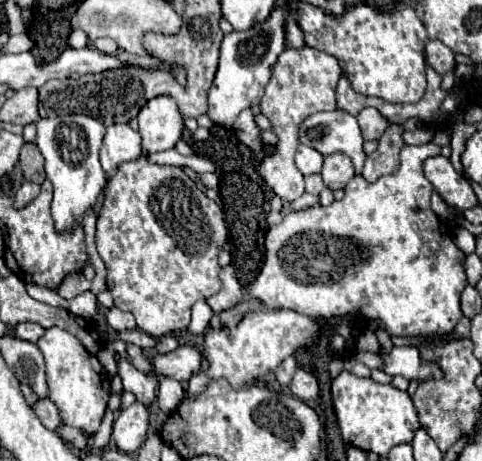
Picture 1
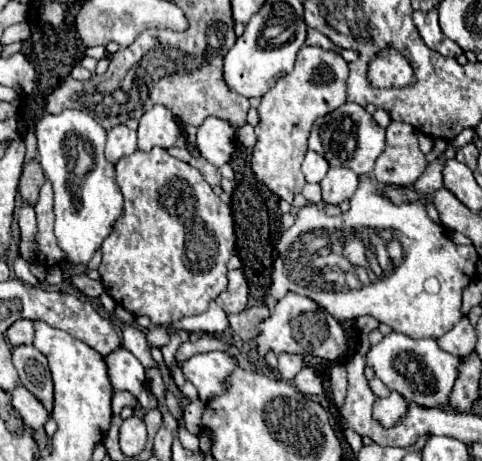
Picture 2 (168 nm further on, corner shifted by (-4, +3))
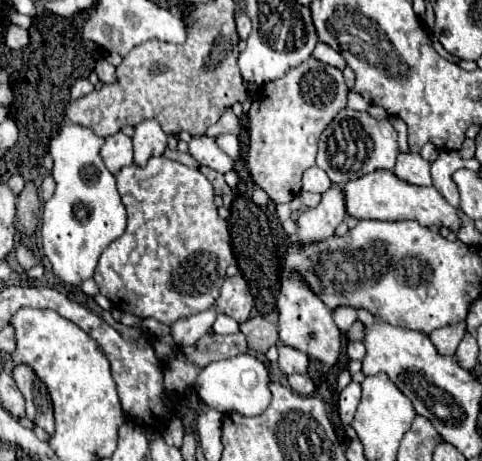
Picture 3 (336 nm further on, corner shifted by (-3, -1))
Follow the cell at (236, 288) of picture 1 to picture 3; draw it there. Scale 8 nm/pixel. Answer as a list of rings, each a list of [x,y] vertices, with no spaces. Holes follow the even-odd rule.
[[[233,276],[225,278],[221,286],[221,296],[215,302],[215,308],[237,322],[245,322],[249,318],[249,312],[253,308],[253,296],[249,292],[247,282],[243,276]]]

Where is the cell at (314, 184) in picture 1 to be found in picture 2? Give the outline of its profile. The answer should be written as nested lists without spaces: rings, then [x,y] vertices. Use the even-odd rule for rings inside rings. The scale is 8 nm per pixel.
[[[306,184],[304,190],[302,190],[304,198],[310,202],[310,204],[316,204],[316,206],[322,206],[322,196],[320,196],[320,186],[318,184]]]

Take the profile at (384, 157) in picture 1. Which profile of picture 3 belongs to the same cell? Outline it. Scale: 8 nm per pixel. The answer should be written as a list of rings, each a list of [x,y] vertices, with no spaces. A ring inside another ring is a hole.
[[[399,152],[395,168],[395,176],[407,184],[415,186],[431,186],[431,174],[429,174],[429,162],[423,160],[415,152]]]

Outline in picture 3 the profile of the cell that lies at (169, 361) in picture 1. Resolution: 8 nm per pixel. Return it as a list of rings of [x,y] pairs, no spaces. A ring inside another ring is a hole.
[[[239,354],[239,356],[233,356],[233,358],[211,362],[209,366],[205,366],[199,372],[193,386],[195,386],[197,394],[199,394],[199,398],[209,408],[215,408],[215,410],[219,410],[223,414],[229,414],[229,412],[237,410],[237,412],[241,412],[245,416],[257,416],[269,406],[269,400],[271,400],[269,372],[267,372],[265,364],[259,362],[251,354]]]

